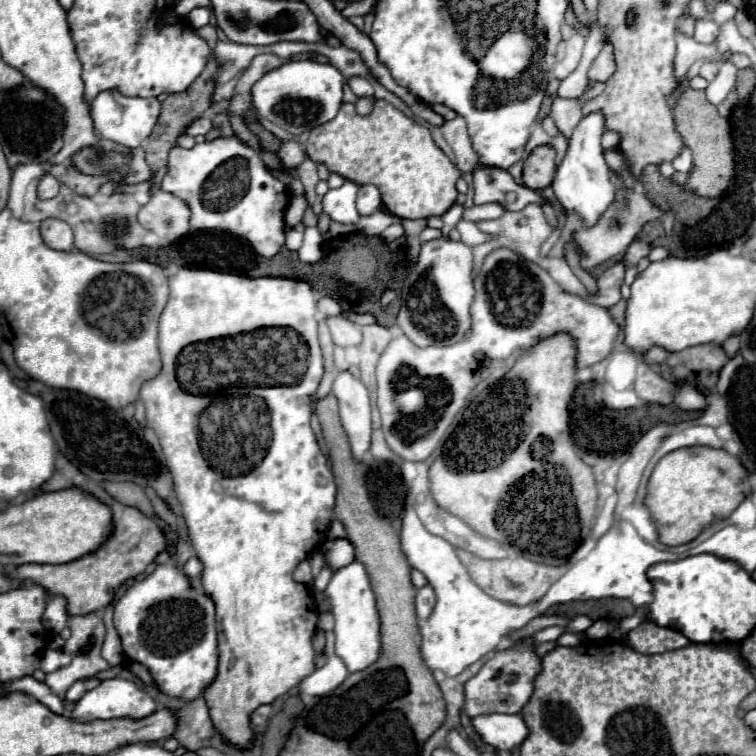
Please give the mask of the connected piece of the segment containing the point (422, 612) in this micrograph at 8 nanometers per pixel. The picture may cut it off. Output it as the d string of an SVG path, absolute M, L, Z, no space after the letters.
M429 585L417 589L417 597L415 597L415 609L417 609L417 619L427 619L433 611L435 605L435 593Z

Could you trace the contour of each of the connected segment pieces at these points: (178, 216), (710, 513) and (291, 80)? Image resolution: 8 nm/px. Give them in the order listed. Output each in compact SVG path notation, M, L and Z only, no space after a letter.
M161 189L151 195L149 203L143 205L137 215L137 219L145 229L161 237L163 247L173 245L181 237L189 235L191 231L189 217L191 217L189 205L179 197L165 193Z
M687 447L667 453L653 469L645 505L651 511L659 539L665 545L685 545L693 541L713 519L727 519L739 503L749 497L747 469L739 457L713 447Z
M287 61L269 71L253 85L253 103L261 117L279 125L281 129L301 135L317 125L329 123L343 105L343 87L347 79L331 63L317 61Z

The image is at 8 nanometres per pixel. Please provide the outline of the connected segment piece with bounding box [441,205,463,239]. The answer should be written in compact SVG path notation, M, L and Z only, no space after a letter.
M453 205L441 219L443 219L443 239L449 239L449 231L455 229L457 221L461 219L461 213L463 213L463 207L461 205Z

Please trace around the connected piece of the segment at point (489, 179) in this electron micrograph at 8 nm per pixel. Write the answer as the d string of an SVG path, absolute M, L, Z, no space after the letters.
M477 165L473 169L473 187L475 205L499 203L507 211L517 211L527 203L543 203L543 197L539 193L517 185L507 169Z

